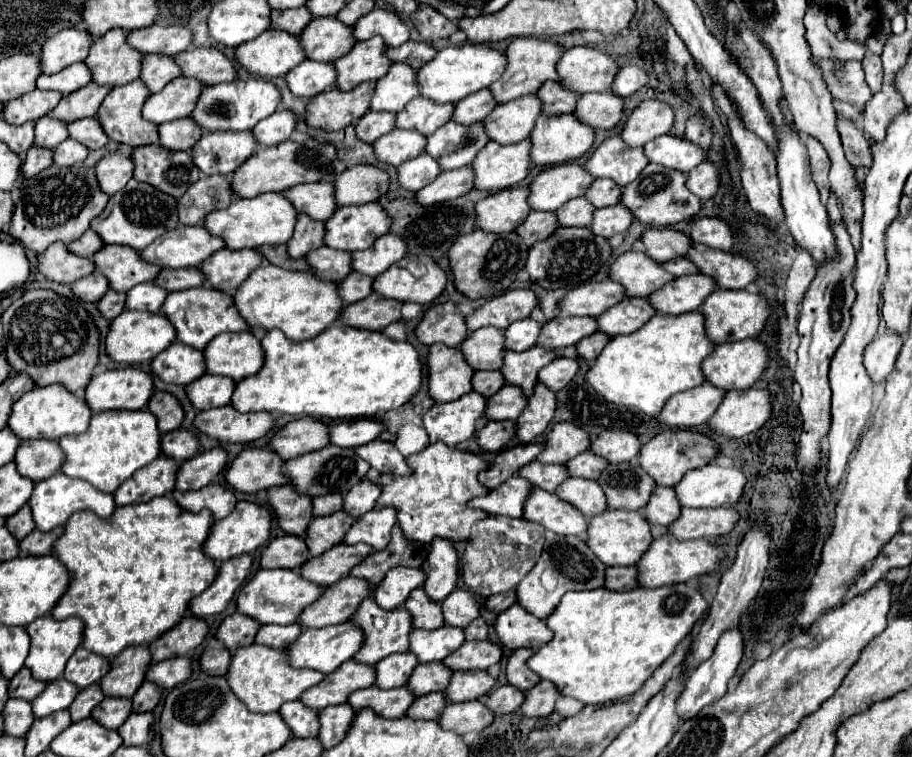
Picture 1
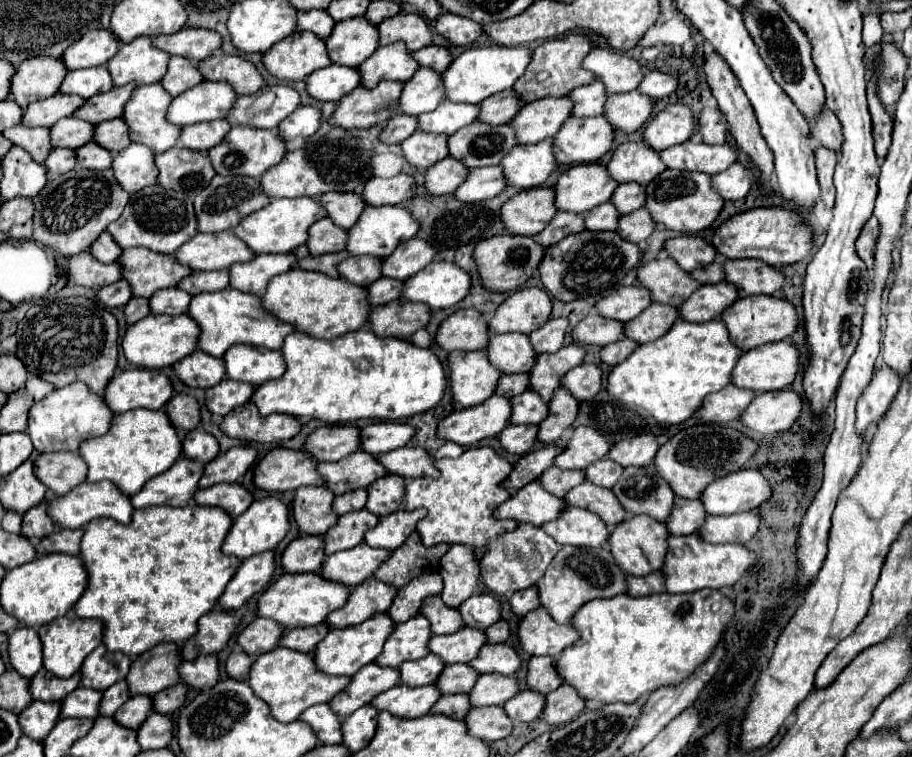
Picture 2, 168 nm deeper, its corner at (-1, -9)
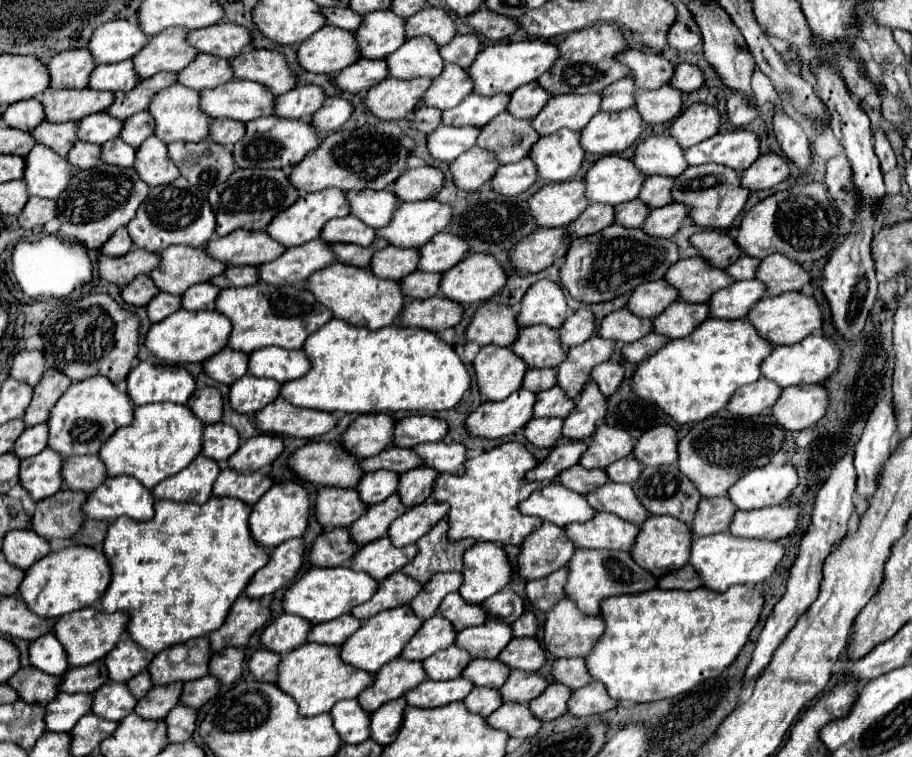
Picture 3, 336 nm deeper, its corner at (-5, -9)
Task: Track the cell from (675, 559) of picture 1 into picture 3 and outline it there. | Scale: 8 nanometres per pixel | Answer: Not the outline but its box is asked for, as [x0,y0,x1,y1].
[689,532,783,592]

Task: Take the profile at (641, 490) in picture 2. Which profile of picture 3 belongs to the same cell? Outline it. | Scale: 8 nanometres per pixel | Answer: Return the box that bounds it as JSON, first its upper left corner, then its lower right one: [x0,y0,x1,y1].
[633,464,699,524]

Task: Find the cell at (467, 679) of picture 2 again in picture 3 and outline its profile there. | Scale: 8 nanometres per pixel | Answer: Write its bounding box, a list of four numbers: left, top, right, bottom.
[461,660,509,688]

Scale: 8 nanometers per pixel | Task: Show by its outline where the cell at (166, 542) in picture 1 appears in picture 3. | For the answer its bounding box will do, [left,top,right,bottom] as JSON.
[99,496,269,654]

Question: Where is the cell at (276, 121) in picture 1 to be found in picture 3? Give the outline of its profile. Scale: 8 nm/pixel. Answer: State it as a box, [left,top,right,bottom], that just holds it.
[311,96,353,132]

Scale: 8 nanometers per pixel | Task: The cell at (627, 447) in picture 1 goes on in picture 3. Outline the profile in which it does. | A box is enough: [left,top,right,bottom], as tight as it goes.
[633,426,677,466]

